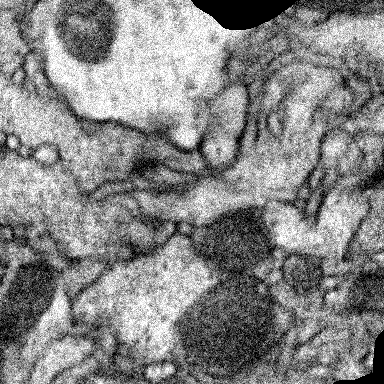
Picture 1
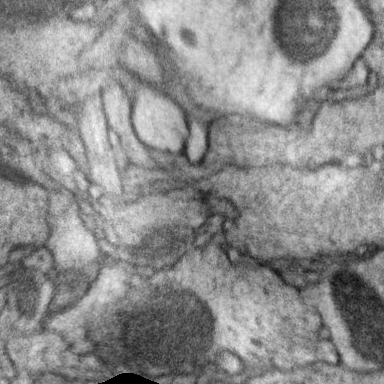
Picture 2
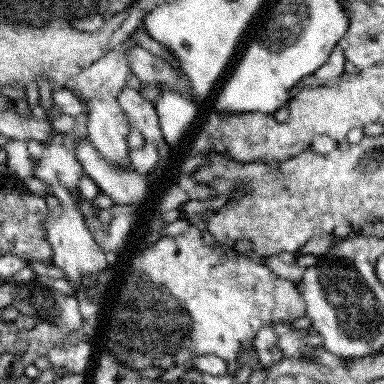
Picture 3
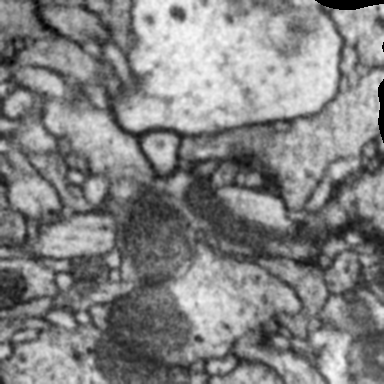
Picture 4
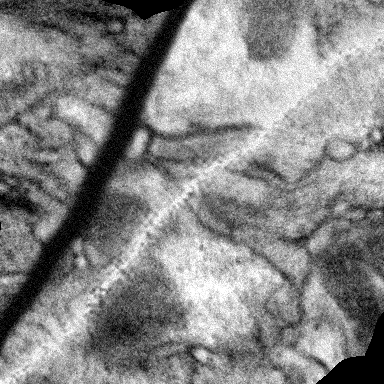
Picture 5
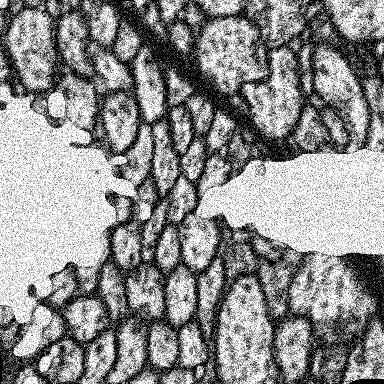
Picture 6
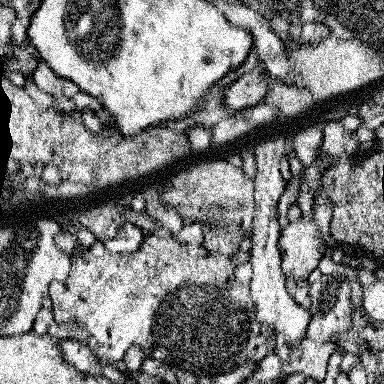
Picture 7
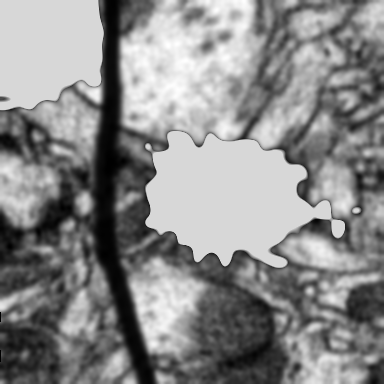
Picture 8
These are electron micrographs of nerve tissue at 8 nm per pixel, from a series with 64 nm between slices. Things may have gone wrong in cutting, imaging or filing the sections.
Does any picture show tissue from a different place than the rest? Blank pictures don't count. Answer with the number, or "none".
6

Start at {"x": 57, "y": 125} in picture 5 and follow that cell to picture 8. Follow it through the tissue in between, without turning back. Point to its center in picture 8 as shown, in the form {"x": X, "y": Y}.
{"x": 349, "y": 100}

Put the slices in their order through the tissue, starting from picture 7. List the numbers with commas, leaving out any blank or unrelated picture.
7, 2, 3, 1, 5, 4, 8

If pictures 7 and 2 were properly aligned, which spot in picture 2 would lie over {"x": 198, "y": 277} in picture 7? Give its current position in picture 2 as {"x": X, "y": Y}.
{"x": 181, "y": 286}

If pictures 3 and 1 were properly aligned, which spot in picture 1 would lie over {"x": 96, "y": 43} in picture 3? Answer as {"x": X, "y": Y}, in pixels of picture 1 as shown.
{"x": 300, "y": 37}

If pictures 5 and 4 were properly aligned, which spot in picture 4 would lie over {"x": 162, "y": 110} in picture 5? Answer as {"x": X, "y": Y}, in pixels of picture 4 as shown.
{"x": 192, "y": 113}

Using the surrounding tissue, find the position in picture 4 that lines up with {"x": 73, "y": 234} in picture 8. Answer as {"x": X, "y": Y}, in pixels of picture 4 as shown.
{"x": 348, "y": 246}

